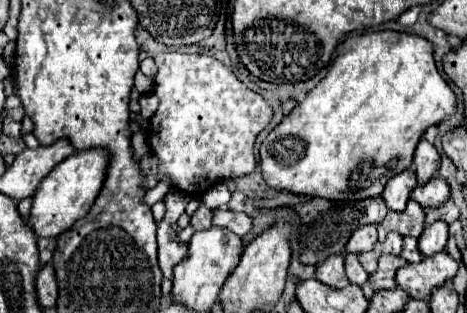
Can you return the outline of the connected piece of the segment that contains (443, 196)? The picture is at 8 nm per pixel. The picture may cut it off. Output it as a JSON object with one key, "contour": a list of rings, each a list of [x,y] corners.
{"contour":[[[434,177],[424,185],[418,185],[410,197],[424,209],[434,209],[436,205],[442,205],[450,197],[450,187],[442,177]]]}

